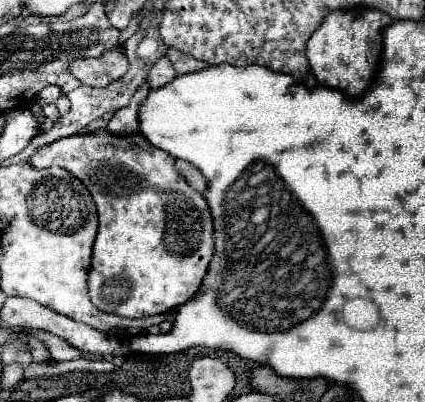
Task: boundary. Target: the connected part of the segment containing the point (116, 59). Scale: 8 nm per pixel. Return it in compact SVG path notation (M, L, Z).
M111 50L101 54L99 58L85 58L71 62L71 72L85 86L107 86L127 72L129 60L123 50Z

